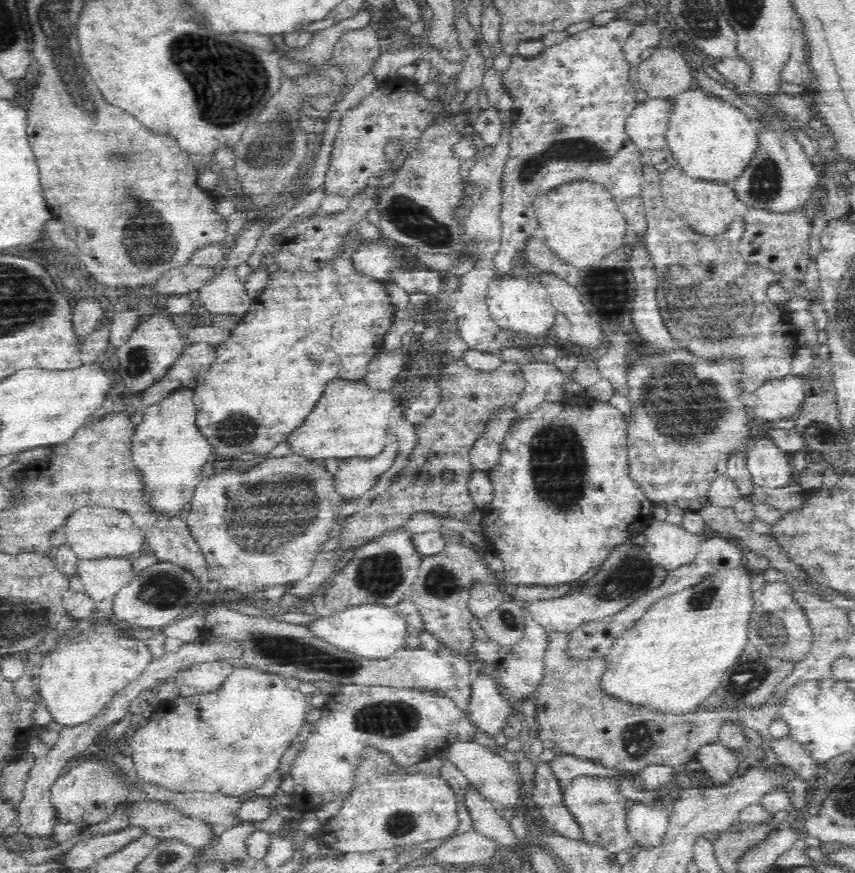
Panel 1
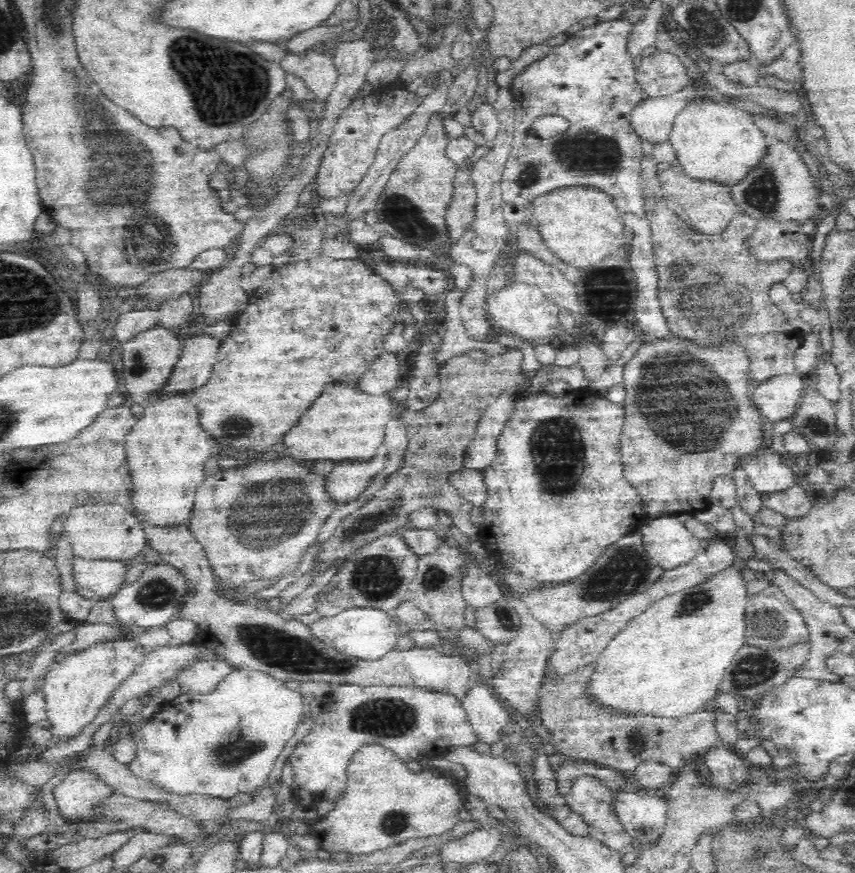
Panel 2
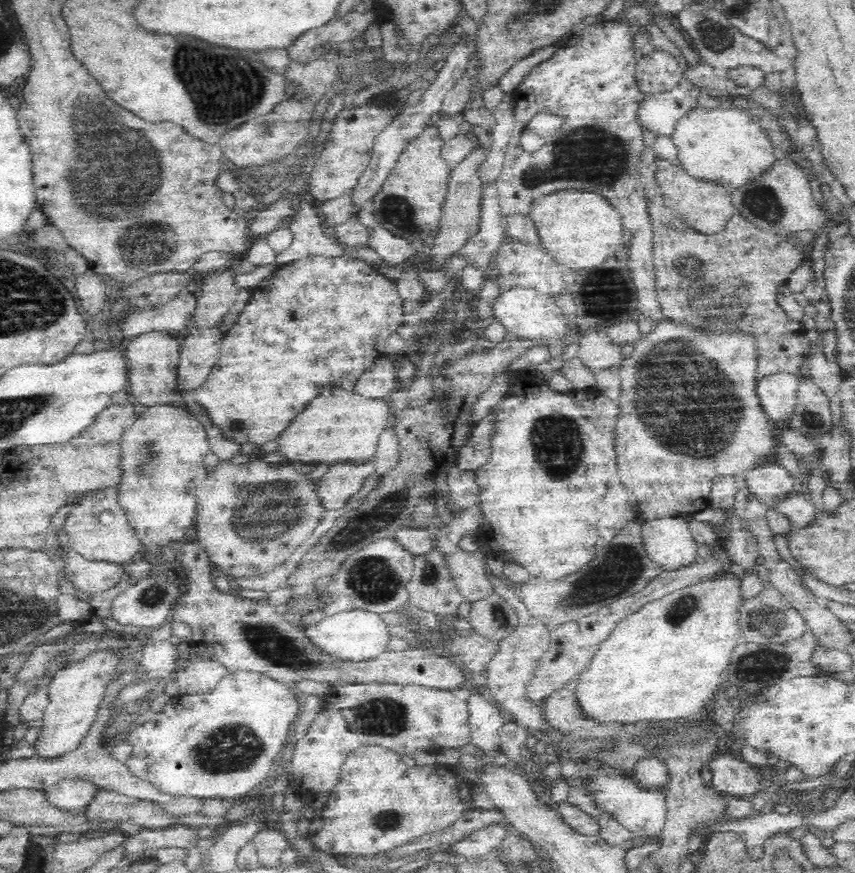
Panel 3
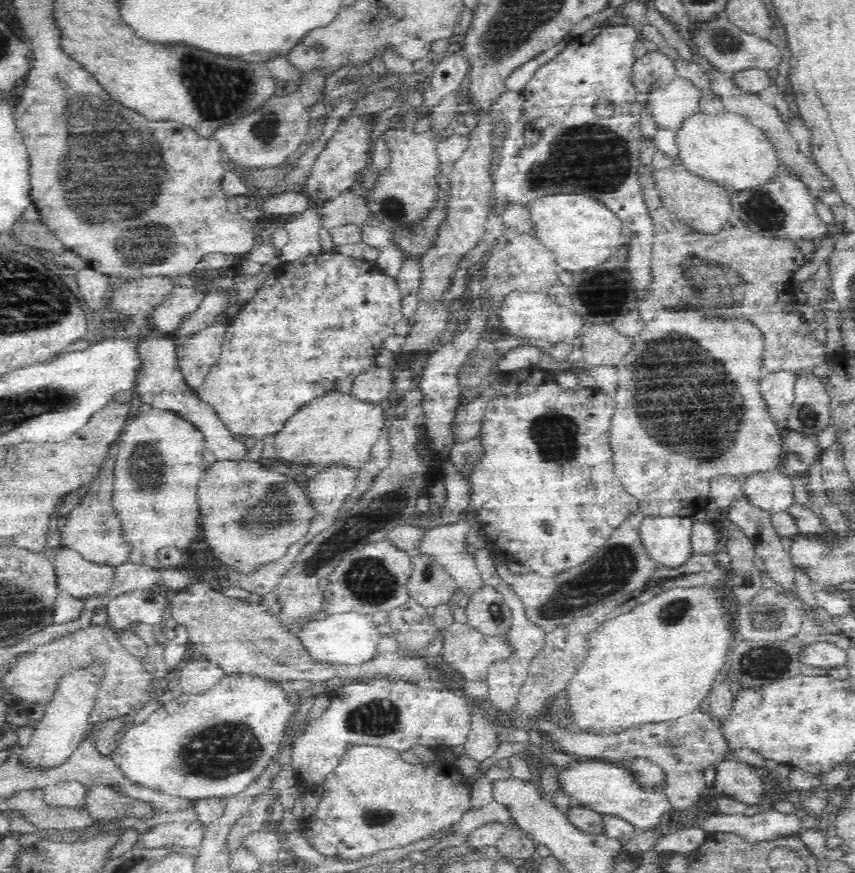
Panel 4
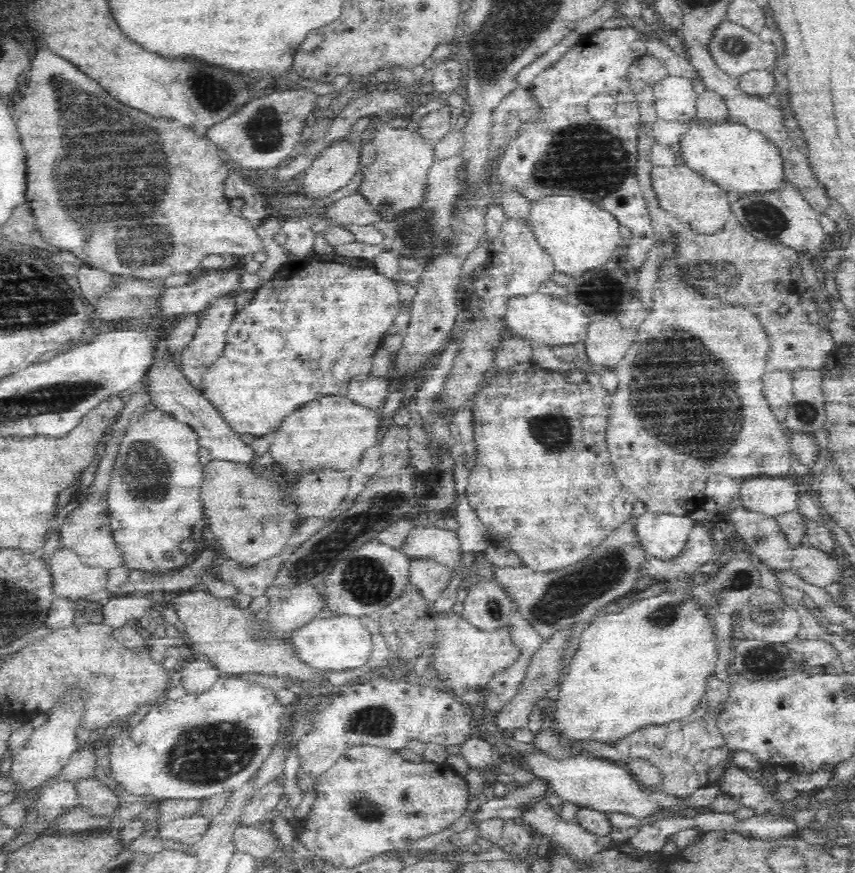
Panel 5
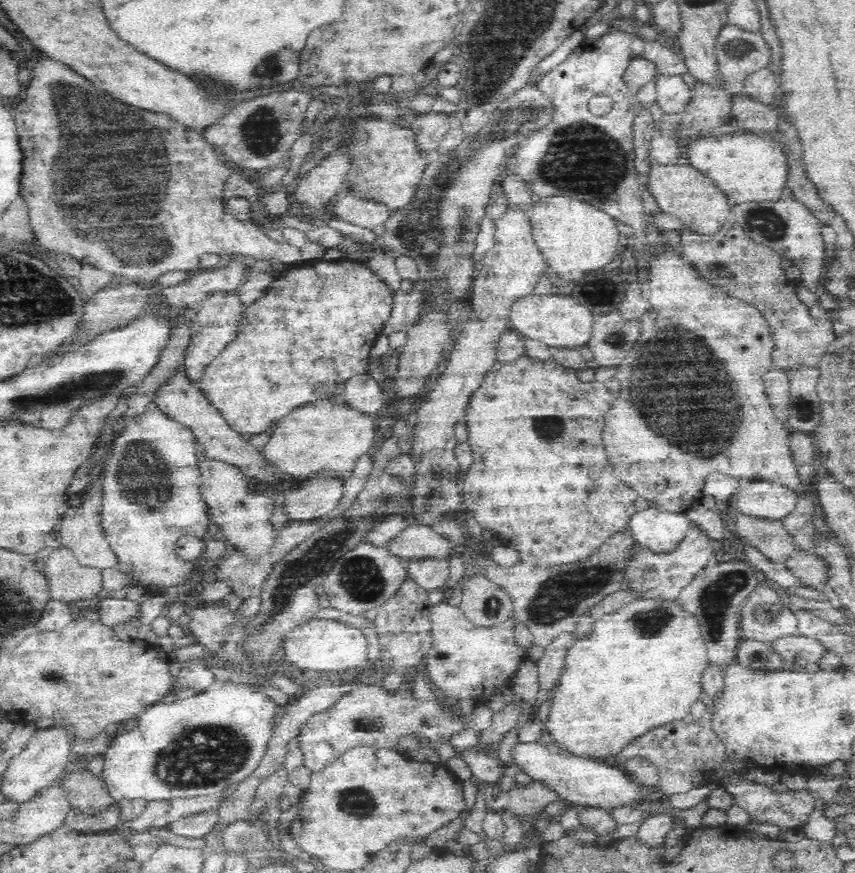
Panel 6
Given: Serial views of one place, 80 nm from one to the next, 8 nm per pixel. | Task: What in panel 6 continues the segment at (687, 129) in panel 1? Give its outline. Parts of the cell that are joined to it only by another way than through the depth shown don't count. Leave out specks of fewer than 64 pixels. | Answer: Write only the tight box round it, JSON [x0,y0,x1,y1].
[686,131,790,209]

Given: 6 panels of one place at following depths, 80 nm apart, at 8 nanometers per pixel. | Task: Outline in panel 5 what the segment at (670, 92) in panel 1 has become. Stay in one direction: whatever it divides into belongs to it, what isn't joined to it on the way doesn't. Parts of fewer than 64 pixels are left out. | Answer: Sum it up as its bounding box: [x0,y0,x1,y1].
[627,55,668,94]

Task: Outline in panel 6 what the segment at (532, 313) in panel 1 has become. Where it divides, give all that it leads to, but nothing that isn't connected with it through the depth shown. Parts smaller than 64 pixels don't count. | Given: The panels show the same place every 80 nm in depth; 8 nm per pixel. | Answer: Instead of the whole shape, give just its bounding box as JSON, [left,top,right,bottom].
[509,294,594,351]

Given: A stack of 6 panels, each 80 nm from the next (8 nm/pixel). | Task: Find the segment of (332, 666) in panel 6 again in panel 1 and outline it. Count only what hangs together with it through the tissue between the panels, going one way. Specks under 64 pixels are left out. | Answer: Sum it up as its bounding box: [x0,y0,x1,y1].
[308,604,408,660]

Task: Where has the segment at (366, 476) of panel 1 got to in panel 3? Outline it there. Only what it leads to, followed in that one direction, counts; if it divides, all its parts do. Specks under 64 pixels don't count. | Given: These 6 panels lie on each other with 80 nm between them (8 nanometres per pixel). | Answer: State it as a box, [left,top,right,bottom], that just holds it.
[314,460,374,511]

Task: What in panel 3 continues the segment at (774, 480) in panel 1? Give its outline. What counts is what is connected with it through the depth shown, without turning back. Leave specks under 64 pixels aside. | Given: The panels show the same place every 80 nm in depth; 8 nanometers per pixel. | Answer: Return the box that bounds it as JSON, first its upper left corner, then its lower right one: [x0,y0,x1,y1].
[745,461,793,510]

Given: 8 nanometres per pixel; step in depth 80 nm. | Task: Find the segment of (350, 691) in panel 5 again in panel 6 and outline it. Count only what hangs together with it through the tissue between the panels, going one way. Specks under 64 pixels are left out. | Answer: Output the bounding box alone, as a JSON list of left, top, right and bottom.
[294,686,465,772]

